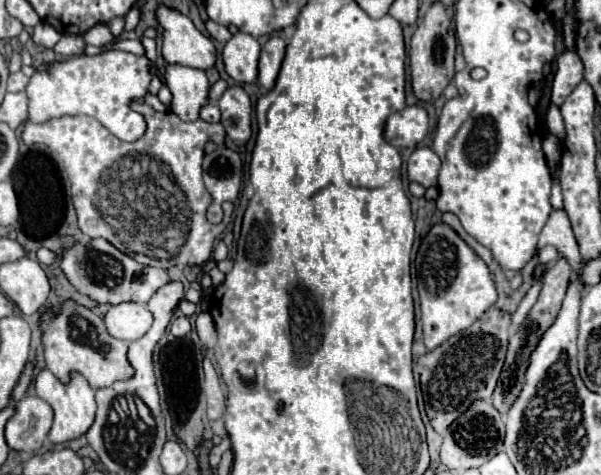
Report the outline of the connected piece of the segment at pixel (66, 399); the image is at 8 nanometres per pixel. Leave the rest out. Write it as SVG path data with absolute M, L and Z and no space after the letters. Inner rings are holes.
M43 370L35 378L35 390L37 390L37 396L43 398L45 402L49 402L55 412L55 422L49 432L49 440L53 444L65 444L69 440L75 440L75 438L87 434L87 430L93 426L95 410L97 410L95 392L89 388L89 384L85 382L85 378L81 374L71 374L71 382L61 384L53 374L49 374L49 370Z

